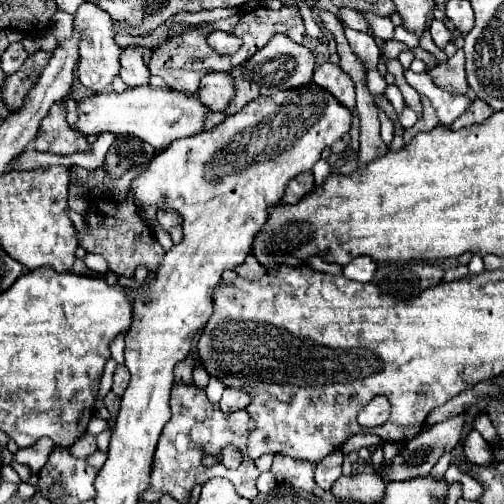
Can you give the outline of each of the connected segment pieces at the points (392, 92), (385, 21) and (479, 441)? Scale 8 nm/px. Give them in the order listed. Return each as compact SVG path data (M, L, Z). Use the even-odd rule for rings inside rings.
M390 84L384 94L386 94L386 98L390 100L390 104L394 106L394 110L400 114L400 112L402 112L402 106L404 106L404 98L402 98L402 92L398 90L398 86L396 86L396 84Z
M360 12L360 14L368 20L368 24L372 28L372 34L376 38L384 38L384 40L390 40L392 38L394 24L392 24L392 20L388 16L378 16L374 12Z
M470 430L468 436L466 436L466 440L464 440L464 454L474 464L490 464L492 462L490 446L482 438L482 434L476 432L476 430Z

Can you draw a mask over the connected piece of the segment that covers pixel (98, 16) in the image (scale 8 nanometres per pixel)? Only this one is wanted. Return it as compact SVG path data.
M86 2L74 14L74 32L80 34L78 78L86 88L96 90L96 92L102 92L104 88L108 88L112 84L112 78L120 70L120 64L118 64L120 48L114 42L114 28L112 26L114 26L112 16L108 12L102 12L102 8L98 8L98 4Z

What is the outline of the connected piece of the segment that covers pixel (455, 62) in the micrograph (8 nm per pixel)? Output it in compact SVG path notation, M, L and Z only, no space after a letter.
M458 50L446 62L440 62L438 66L434 66L428 74L432 76L434 82L438 82L442 88L446 88L450 92L466 94L466 90L468 90L468 82L464 76L464 52L462 50Z

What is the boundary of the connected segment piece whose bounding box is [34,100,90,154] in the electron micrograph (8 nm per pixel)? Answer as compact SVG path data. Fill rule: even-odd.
M58 100L52 104L50 112L44 116L38 136L34 140L34 148L40 152L52 154L74 154L90 150L88 140L70 128L66 122L66 104Z

